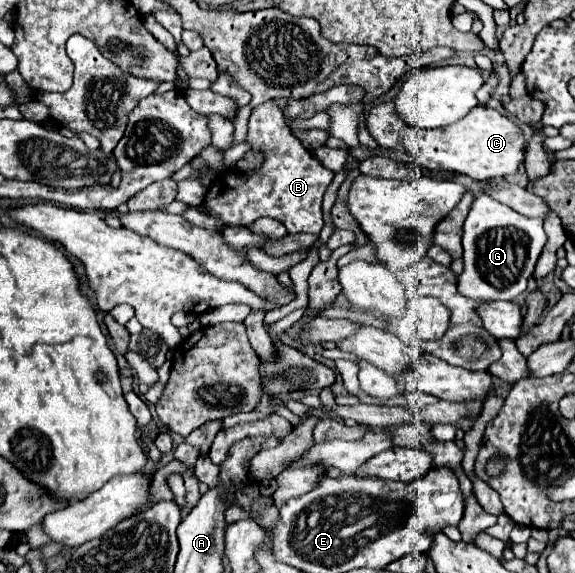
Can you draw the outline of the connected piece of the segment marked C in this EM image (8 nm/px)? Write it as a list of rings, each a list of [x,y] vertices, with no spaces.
[[[488,106],[472,108],[462,120],[446,128],[422,130],[406,126],[402,148],[414,158],[416,164],[432,170],[452,170],[466,174],[474,180],[488,180],[496,176],[510,176],[524,160],[524,136],[520,128],[498,110]]]

